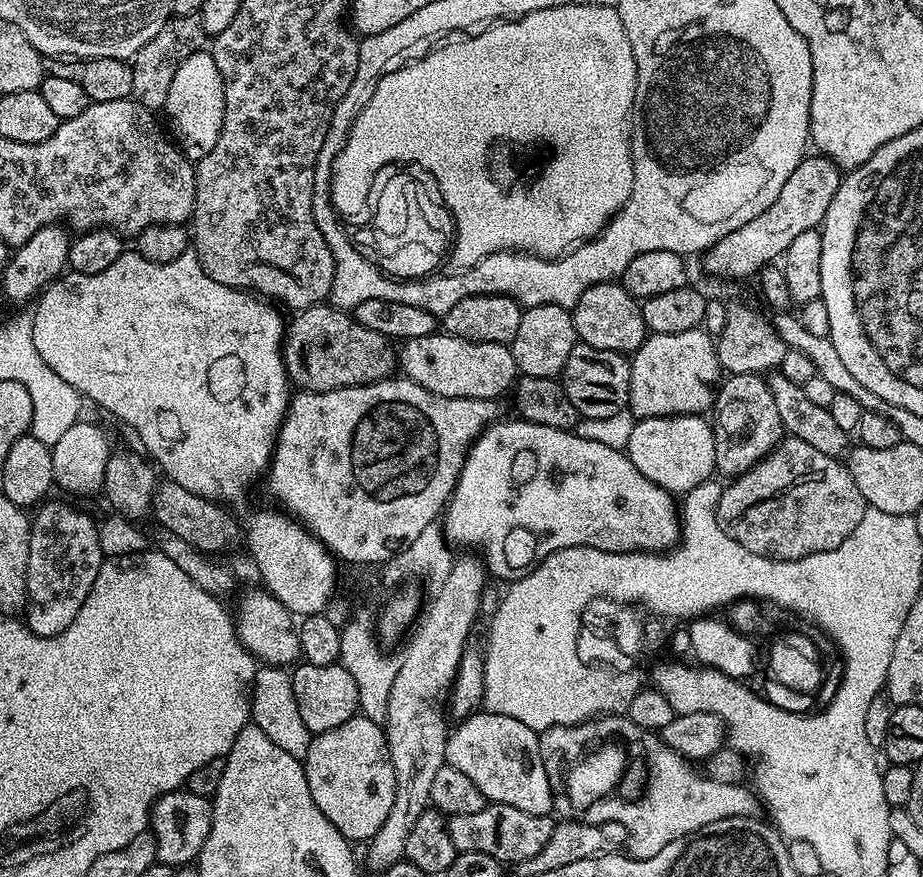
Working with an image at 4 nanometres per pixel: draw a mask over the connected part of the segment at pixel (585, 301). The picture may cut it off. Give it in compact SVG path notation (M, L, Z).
M623 283L591 284L570 309L579 343L589 344L598 350L614 350L625 354L637 352L649 335L640 306L641 301L629 294Z

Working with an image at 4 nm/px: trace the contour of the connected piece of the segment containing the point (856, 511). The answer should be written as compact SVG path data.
M797 436L781 439L771 454L729 484L732 485L721 491L720 501L716 504L716 521L726 535L734 538L734 542L771 560L797 560L822 550L834 550L834 546L842 546L842 542L854 534L858 522L862 522L866 507L862 490L854 486L854 478L848 473L847 467L837 457L814 450L810 442L802 442L802 438Z

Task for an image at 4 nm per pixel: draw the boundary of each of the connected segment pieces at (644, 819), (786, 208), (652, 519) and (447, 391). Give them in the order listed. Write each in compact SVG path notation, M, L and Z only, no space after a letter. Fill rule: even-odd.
M657 738L653 744L647 744L641 739L638 747L648 752L648 764L652 764L651 787L648 788L647 796L640 799L639 804L622 807L619 803L611 803L609 812L592 810L586 816L589 824L621 824L628 832L627 855L645 860L658 854L662 846L702 830L702 826L710 826L710 822L722 822L722 818L735 816L756 816L761 811L762 805L755 791L748 789L747 792L740 788L739 783L727 784L712 780L693 761L684 759L673 748L666 747L663 740Z
M805 155L804 160L798 162L794 174L786 178L786 186L782 186L778 198L774 198L758 218L750 218L746 226L730 230L726 238L703 253L705 270L712 276L744 280L747 276L755 277L766 265L779 261L798 234L806 234L806 230L819 229L823 225L826 210L830 210L830 202L834 202L834 194L838 194L841 179L841 168L829 156Z
M513 418L501 419L495 424L489 424L481 432L479 438L472 443L472 449L468 451L468 457L464 459L464 465L460 471L460 477L456 483L456 489L452 491L452 498L448 501L444 512L444 524L447 535L453 545L461 544L464 550L476 550L481 548L482 559L489 573L495 574L504 568L504 560L512 568L519 570L531 570L540 561L545 560L552 552L560 548L593 548L594 550L606 550L607 552L666 552L680 543L682 531L682 516L678 511L678 504L674 501L673 493L662 490L650 478L638 474L638 466L630 462L630 458L619 448L611 448L597 440L582 438L572 430L554 430L554 426L538 426L529 420Z
M447 334L403 341L398 352L398 368L418 386L446 398L495 400L503 397L503 392L507 388L509 391L518 379L514 354L509 345L470 342L466 338Z

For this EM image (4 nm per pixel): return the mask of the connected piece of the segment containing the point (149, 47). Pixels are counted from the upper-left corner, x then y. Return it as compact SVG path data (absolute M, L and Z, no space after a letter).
M173 15L172 19L167 20L162 26L162 30L158 30L158 34L154 34L154 38L150 38L150 42L146 42L146 46L142 46L142 50L138 50L132 57L130 61L133 70L131 99L153 110L163 109L174 74L182 66L184 59L190 58L192 54L205 47L204 43L206 44L206 37L199 15Z

